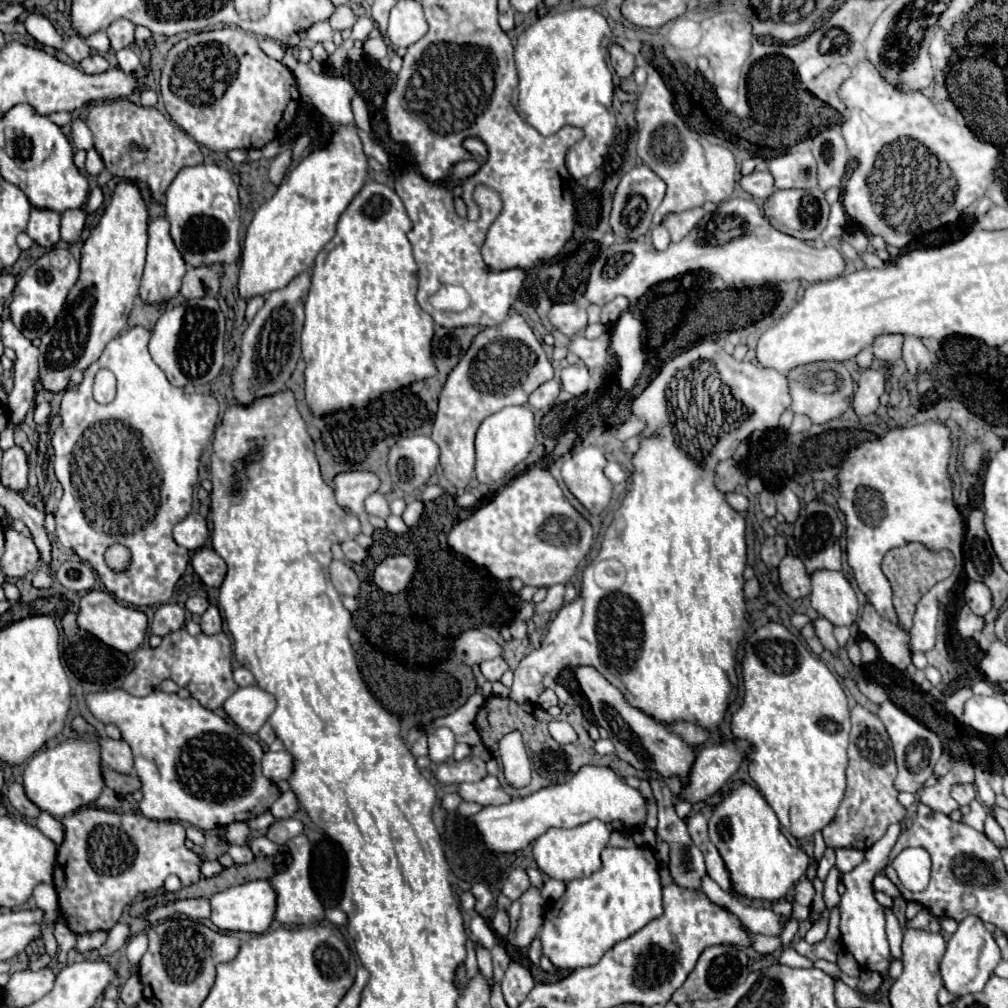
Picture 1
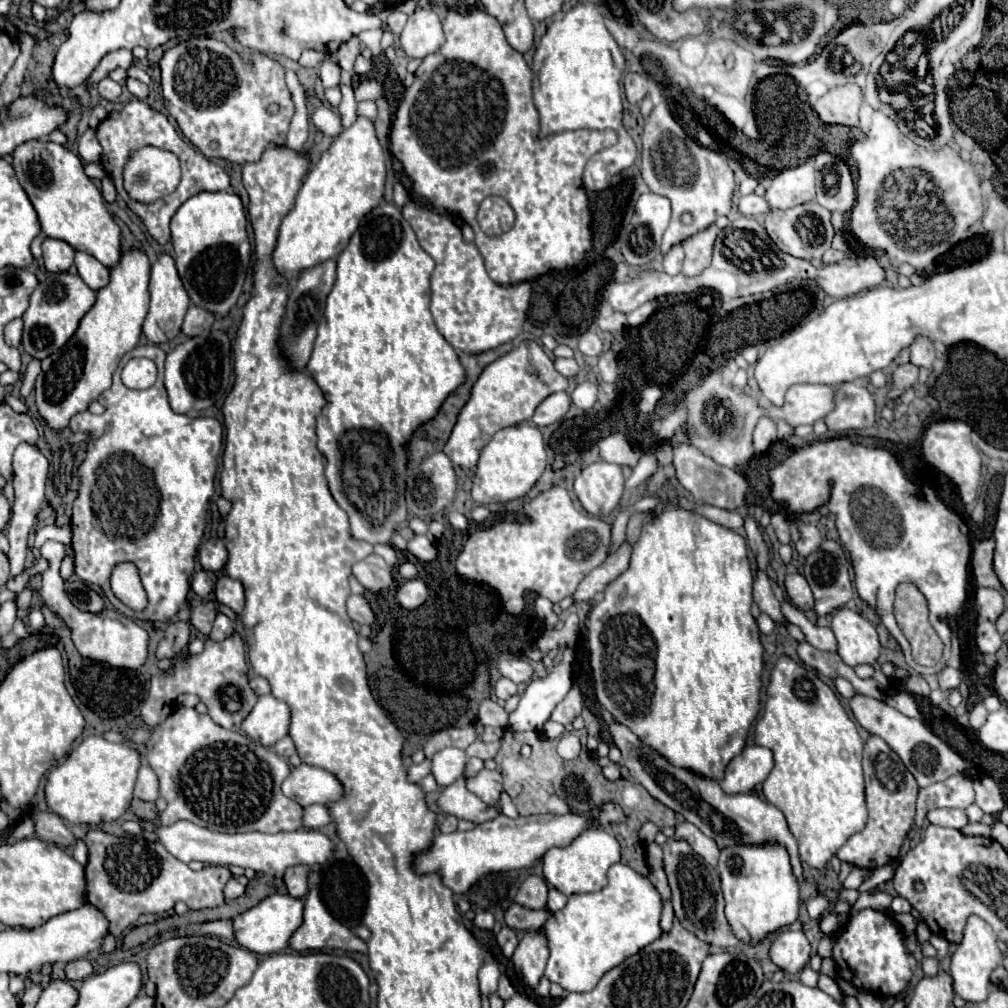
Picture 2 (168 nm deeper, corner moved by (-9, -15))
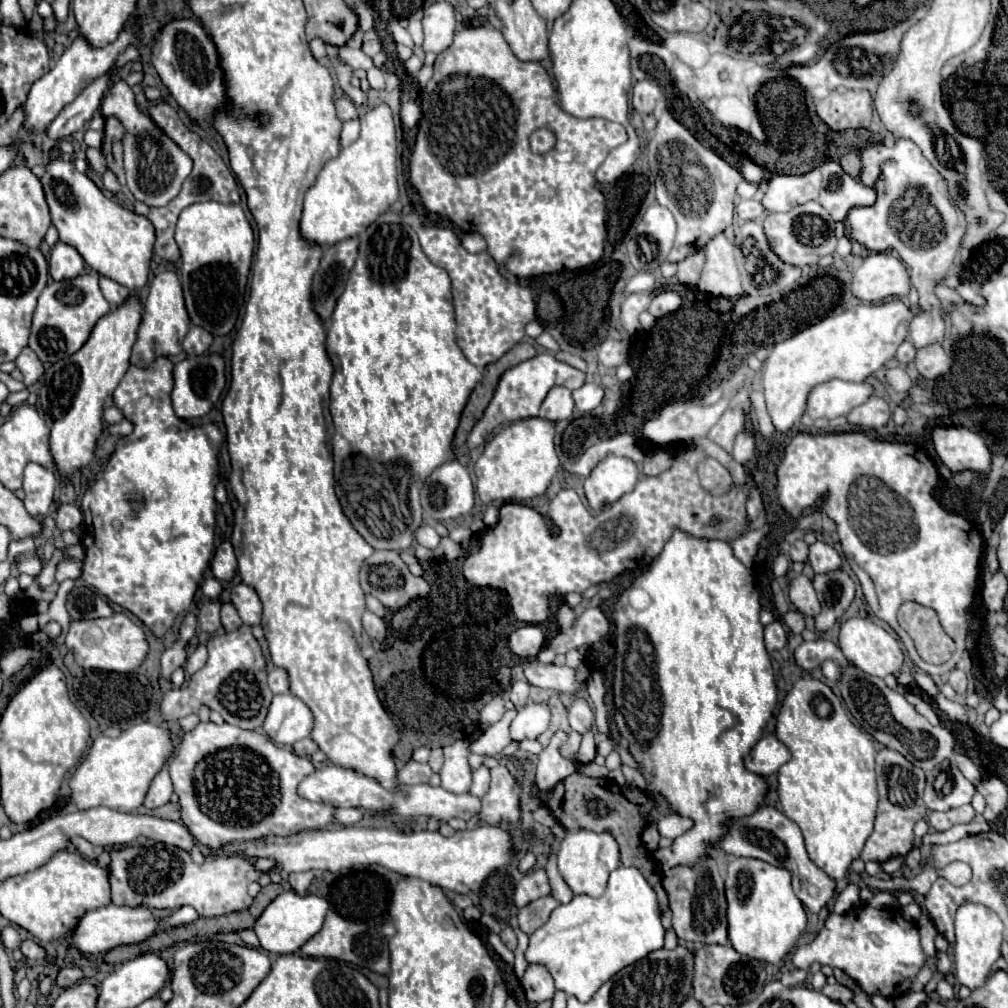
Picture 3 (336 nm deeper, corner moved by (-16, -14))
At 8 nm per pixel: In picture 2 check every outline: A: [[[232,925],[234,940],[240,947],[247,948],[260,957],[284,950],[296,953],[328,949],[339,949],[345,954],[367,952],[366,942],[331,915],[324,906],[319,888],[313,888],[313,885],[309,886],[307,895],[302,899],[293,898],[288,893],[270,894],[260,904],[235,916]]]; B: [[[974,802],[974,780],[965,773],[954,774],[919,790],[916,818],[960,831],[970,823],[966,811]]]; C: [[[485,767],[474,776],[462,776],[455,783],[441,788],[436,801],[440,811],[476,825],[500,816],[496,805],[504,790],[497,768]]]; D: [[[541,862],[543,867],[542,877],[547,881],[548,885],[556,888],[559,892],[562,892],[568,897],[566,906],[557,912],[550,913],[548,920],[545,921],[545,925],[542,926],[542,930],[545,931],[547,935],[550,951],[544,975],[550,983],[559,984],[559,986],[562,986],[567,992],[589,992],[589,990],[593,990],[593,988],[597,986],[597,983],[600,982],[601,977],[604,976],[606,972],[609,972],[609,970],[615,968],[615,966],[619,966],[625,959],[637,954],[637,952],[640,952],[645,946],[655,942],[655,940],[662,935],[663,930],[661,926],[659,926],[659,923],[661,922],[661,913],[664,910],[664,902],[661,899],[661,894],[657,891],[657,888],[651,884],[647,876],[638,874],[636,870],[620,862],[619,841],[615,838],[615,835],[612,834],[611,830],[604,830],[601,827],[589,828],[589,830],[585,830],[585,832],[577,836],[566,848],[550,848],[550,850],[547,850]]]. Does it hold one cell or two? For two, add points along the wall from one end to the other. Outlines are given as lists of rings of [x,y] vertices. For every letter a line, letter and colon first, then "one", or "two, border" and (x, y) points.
A: two, border (302, 899), (302, 920), (288, 939), (287, 946), (289, 949)
B: two, border (965, 811), (960, 808), (937, 807), (931, 809), (925, 815), (925, 819)
C: two, border (465, 777), (465, 786), (472, 793), (478, 795), (486, 803), (495, 805)
D: two, border (619, 862), (613, 863), (606, 871), (607, 882), (602, 888), (572, 893), (568, 897)

